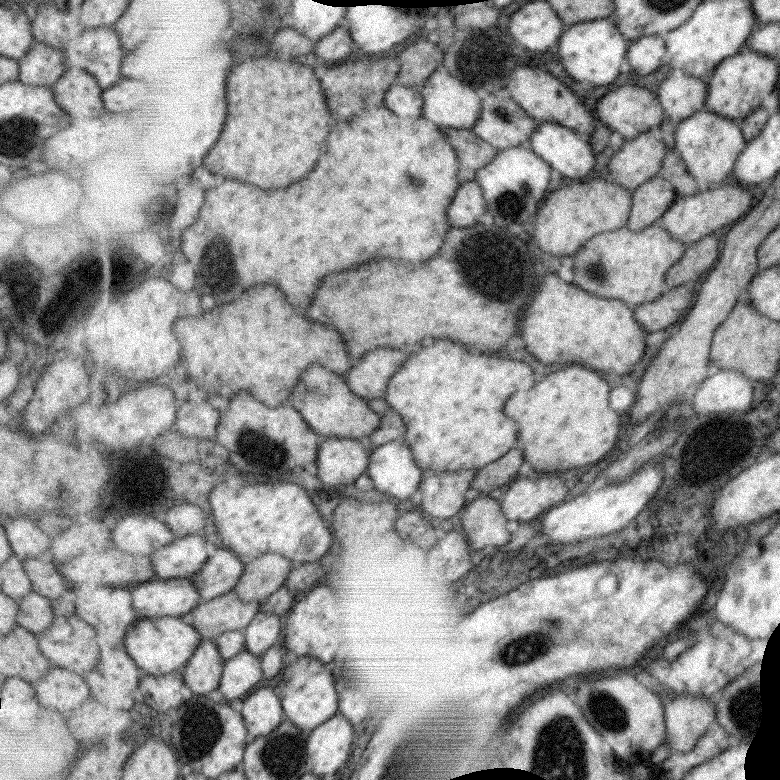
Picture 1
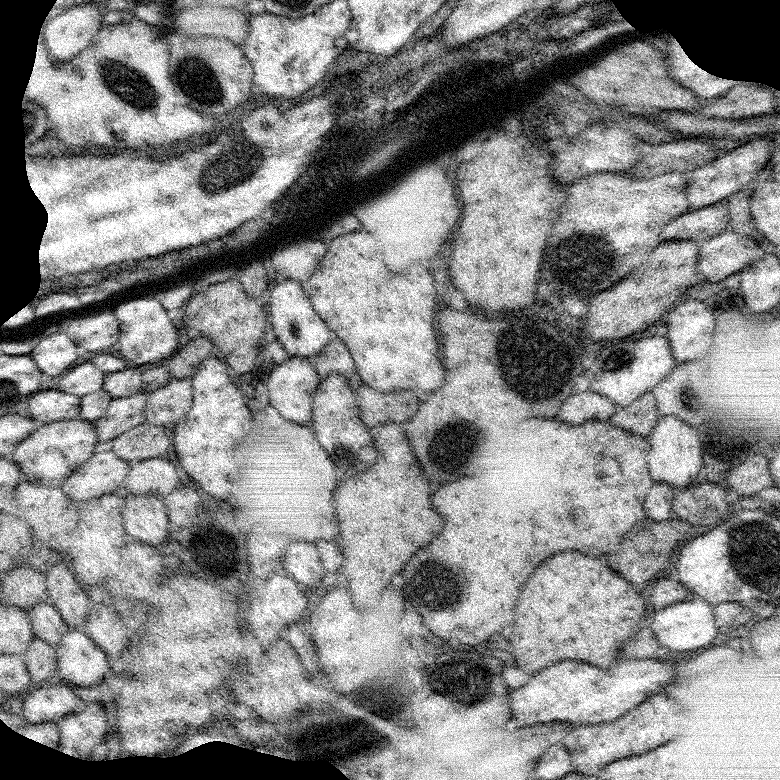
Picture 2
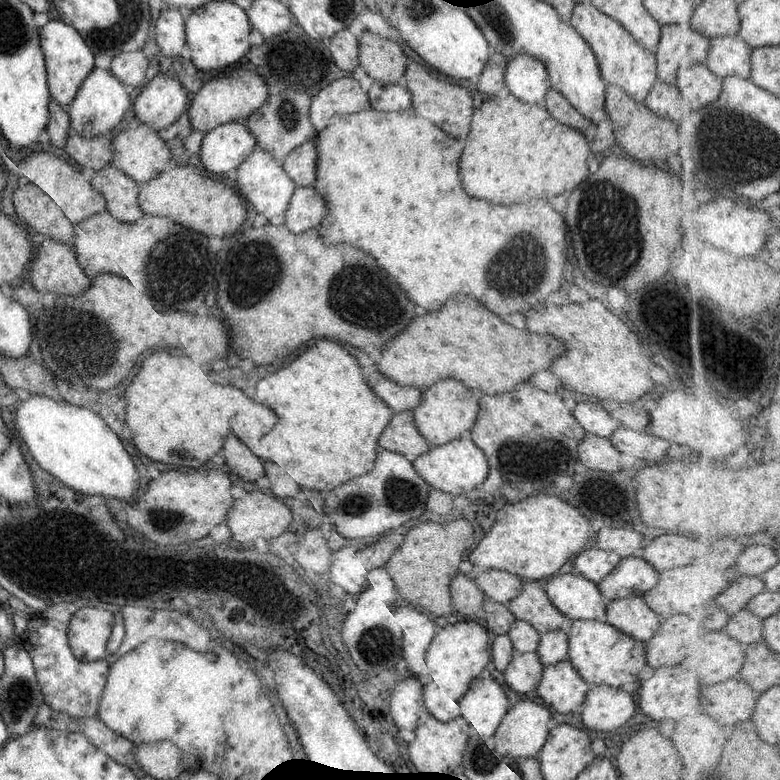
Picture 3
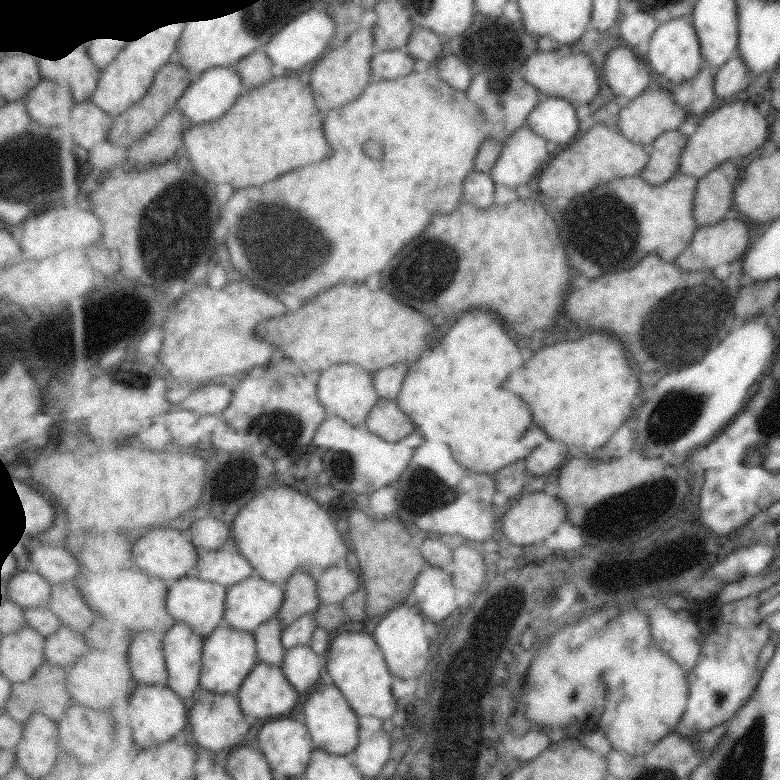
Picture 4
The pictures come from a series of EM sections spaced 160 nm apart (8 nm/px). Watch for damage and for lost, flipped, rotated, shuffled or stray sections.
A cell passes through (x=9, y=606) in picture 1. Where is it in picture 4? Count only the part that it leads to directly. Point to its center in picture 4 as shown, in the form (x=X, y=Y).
(x=22, y=652)

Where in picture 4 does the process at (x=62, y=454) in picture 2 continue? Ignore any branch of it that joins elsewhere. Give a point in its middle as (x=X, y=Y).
(x=229, y=656)

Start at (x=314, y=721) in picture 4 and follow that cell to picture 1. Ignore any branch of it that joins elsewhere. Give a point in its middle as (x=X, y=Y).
(x=308, y=695)

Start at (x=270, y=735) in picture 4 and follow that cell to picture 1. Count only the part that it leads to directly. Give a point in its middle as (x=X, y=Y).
(x=263, y=713)

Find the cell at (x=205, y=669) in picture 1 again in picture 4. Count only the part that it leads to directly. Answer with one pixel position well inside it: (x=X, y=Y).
(x=266, y=694)

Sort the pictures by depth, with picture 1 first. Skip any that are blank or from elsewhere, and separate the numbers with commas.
1, 2, 3, 4

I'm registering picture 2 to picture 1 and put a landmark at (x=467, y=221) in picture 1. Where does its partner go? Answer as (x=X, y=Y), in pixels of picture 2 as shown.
(x=563, y=415)

